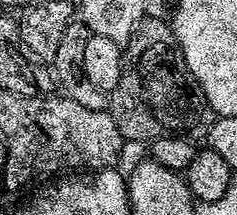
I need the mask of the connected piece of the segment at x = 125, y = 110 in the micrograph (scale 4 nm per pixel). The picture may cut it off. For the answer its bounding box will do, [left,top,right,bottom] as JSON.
[107,18,215,144]

